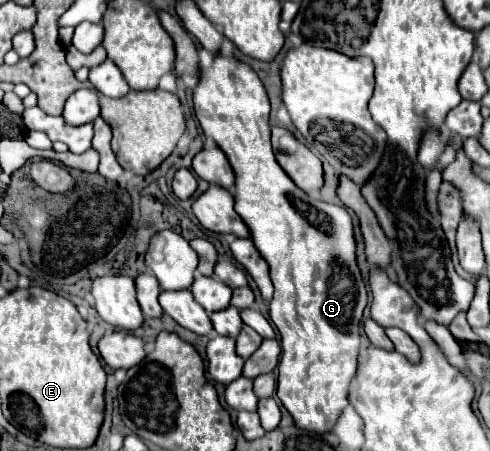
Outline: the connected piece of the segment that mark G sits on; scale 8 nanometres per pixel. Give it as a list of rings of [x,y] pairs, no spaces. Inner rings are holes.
[[[222,53],[214,55],[212,65],[208,69],[200,69],[200,81],[194,89],[194,111],[204,135],[216,141],[236,173],[236,211],[248,225],[256,249],[270,265],[270,277],[274,283],[270,319],[280,333],[282,347],[278,363],[278,399],[302,431],[328,433],[348,407],[348,387],[356,375],[360,351],[358,325],[368,303],[366,285],[356,265],[352,219],[344,207],[306,195],[276,163],[270,147],[268,95],[250,65]]]

